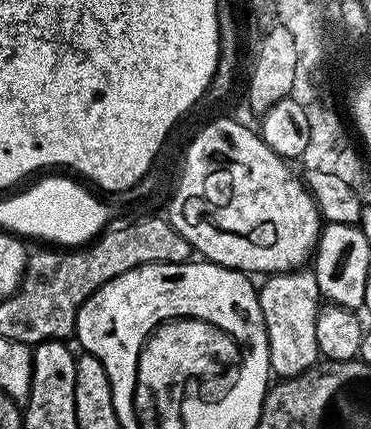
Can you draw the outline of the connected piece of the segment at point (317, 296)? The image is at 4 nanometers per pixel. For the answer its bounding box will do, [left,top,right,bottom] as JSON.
[258,269,321,380]

